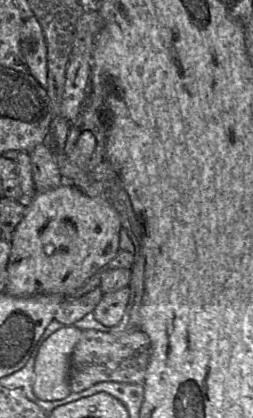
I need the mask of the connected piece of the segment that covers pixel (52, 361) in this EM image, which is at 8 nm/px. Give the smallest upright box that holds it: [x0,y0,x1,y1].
[34,326,82,401]

